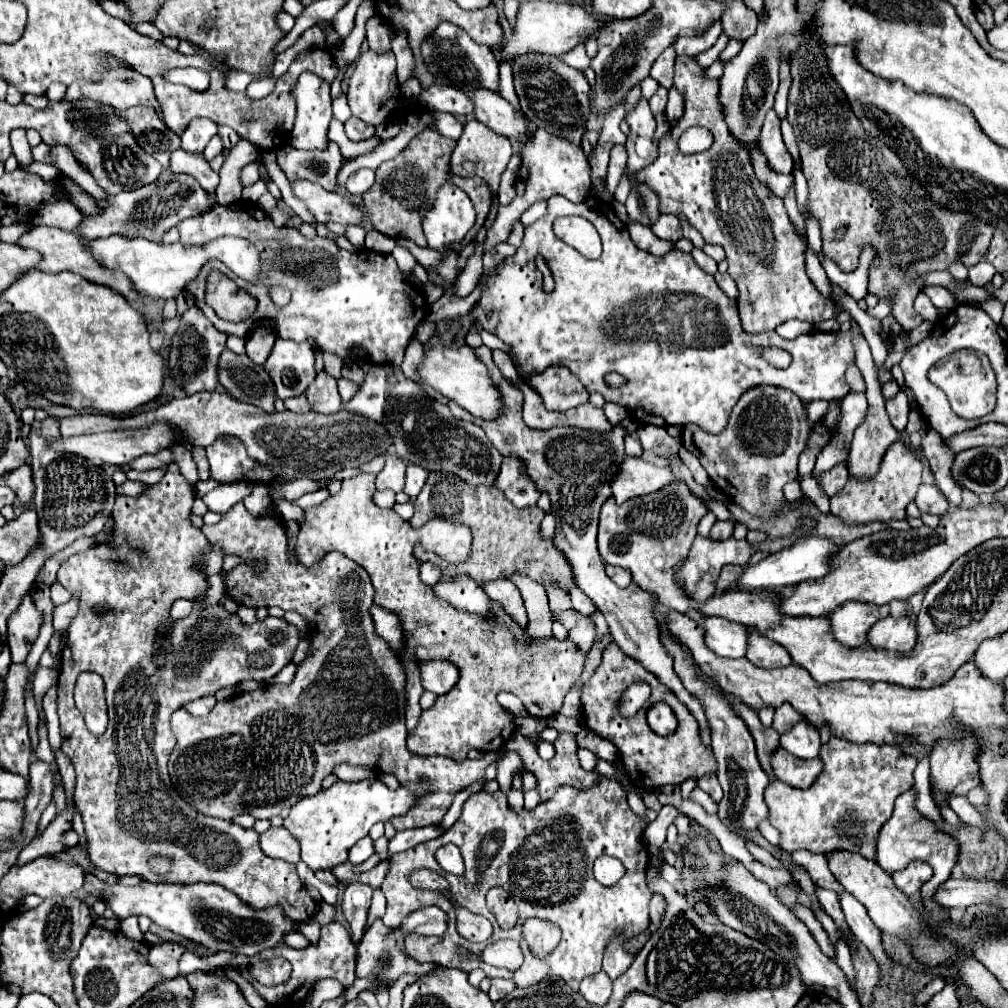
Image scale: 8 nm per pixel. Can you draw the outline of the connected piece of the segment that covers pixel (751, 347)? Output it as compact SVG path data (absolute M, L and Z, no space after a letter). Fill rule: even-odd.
M552 196L548 206L550 212L526 228L524 240L516 254L500 262L484 280L478 280L480 298L470 312L470 318L476 326L492 332L510 346L510 356L518 368L520 378L526 378L530 372L542 372L548 366L566 366L588 388L588 392L598 392L606 398L606 402L624 406L632 418L642 424L698 424L708 432L722 432L738 398L756 384L770 384L792 390L804 404L814 400L842 400L850 392L850 386L844 380L846 366L854 362L850 332L812 332L796 336L794 340L784 340L774 330L748 334L742 330L736 300L728 298L718 288L714 278L696 266L690 254L672 250L666 256L652 256L636 248L628 236L626 226L614 214L614 208L596 196L588 196L580 204L574 204L564 196ZM574 214L590 220L598 230L604 246L604 252L598 260L584 258L578 250L554 234L554 220ZM536 254L546 258L554 274L556 288L552 294L546 294L542 288L542 272L536 268L534 260ZM644 322L648 322L646 328L642 326ZM608 332L614 334L614 342L610 342ZM756 346L780 346L792 354L792 364L784 370L778 370L756 354ZM608 372L622 374L628 380L626 388L610 390L604 384L604 374ZM646 418L662 418L664 422L644 422Z

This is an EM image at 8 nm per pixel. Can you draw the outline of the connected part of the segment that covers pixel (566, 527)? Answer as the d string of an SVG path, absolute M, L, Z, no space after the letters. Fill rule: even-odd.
M480 346L474 350L474 354L480 358L480 362L486 364L490 378L494 380L496 388L500 388L498 392L502 396L504 406L502 406L498 418L494 418L494 420L476 418L470 412L466 412L464 408L460 408L456 402L450 402L452 414L460 420L468 420L468 422L480 426L486 432L488 440L496 446L496 450L502 456L516 456L516 458L524 460L528 474L536 482L536 488L540 492L544 492L544 490L550 492L552 514L556 516L556 530L558 530L556 532L556 546L570 560L578 588L596 602L596 606L604 614L604 618L610 626L612 638L616 640L620 650L626 656L638 660L648 672L652 672L692 712L692 716L700 724L702 742L710 748L712 736L710 736L710 724L708 724L708 718L704 712L704 704L698 696L692 696L684 688L680 676L674 672L674 660L660 640L658 622L654 618L656 596L646 592L646 590L640 590L638 586L616 588L616 584L612 584L612 580L606 576L604 562L598 554L598 546L596 546L598 514L600 514L602 504L610 498L608 480L612 480L612 476L616 474L616 470L620 466L620 460L624 458L626 430L620 424L616 424L612 428L612 432L606 432L606 434L584 432L578 428L564 428L564 426L556 426L556 428L548 428L548 430L528 428L522 420L522 414L520 414L524 396L516 386L512 386L508 380L504 380L500 370L494 366L490 348ZM560 534L564 536L564 540L558 540Z

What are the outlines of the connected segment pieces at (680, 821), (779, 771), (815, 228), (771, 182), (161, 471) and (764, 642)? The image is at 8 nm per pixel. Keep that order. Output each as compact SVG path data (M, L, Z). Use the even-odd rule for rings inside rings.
M681 815L676 818L674 824L678 830L677 842L680 845L684 845L686 843L686 835L689 829L689 818L687 816Z
M776 748L770 754L770 764L776 780L794 786L794 788L808 788L816 776L820 774L820 758L816 760L796 760L796 756L784 752L784 748Z
M808 220L806 222L806 228L808 228L808 248L818 254L822 250L822 238L820 238L820 226L816 224L816 220Z
M760 152L756 156L752 156L752 164L756 164L756 174L760 176L760 180L764 180L764 184L768 184L768 188L772 188L778 196L786 196L788 194L788 190L792 188L794 176L768 172L766 164L764 164L764 156L760 156Z
M168 466L146 471L129 470L127 478L132 481L146 482L146 484L156 484L166 474L166 470L168 470Z
M746 628L748 630L748 648L746 648L746 658L760 666L760 668L782 668L792 664L790 654L770 638L764 638L764 634L756 632L756 628Z

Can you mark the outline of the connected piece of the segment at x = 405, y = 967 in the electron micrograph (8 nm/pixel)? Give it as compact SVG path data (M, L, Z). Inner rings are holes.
M376 918L374 924L364 934L362 942L358 944L358 956L356 956L356 978L372 978L372 980L384 980L388 984L394 984L402 974L424 974L432 970L432 964L418 964L414 958L406 954L404 948L404 936L408 930L392 930L384 926L382 918Z

